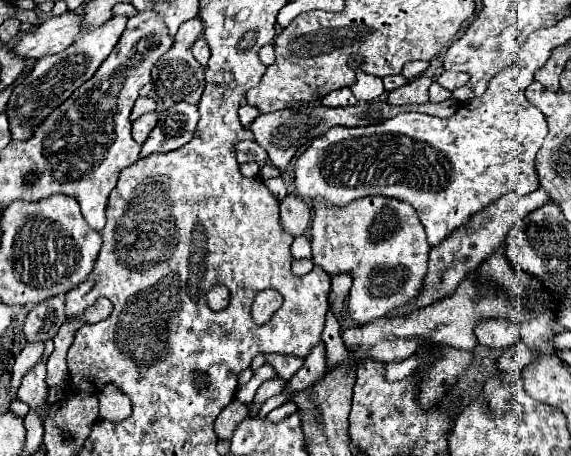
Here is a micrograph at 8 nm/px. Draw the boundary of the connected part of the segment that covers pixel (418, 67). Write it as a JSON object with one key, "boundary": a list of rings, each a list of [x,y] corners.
{"boundary":[[[410,61],[410,63],[404,65],[402,75],[404,75],[406,79],[414,79],[414,77],[422,75],[422,73],[426,71],[426,67],[428,67],[428,61]]]}

